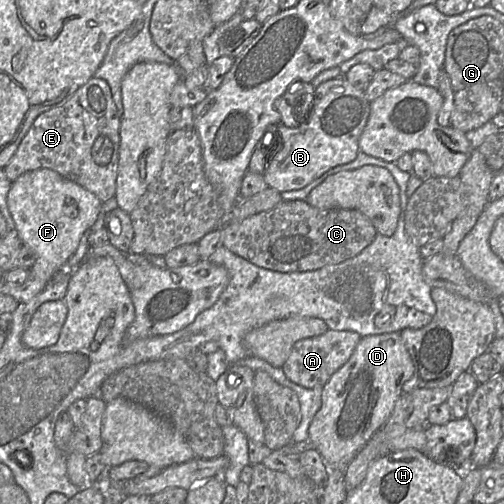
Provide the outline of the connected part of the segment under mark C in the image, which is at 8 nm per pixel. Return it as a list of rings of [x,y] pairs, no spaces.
[[[306,200],[281,201],[269,211],[227,224],[223,228],[223,247],[264,269],[307,272],[355,257],[376,235],[369,218],[357,210],[318,209]]]

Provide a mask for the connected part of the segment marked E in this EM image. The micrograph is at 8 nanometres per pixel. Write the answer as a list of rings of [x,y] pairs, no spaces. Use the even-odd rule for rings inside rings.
[[[92,77],[67,101],[41,113],[3,168],[14,182],[27,171],[50,169],[93,193],[102,203],[115,197],[118,174],[120,117],[109,85]]]

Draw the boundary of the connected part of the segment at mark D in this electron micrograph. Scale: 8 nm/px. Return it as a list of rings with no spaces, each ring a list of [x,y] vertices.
[[[400,332],[362,337],[350,359],[322,386],[322,404],[308,429],[308,442],[322,456],[329,468],[345,469],[372,435],[389,419],[402,393],[402,385],[414,373],[412,358]]]

